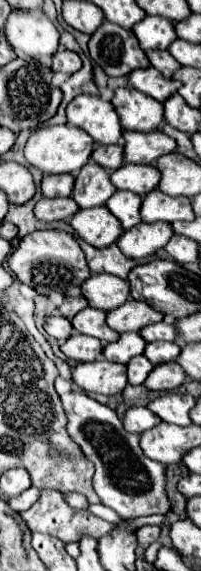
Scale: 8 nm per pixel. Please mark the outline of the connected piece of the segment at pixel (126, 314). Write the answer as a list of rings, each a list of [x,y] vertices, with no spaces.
[[[129,299],[125,305],[107,313],[107,325],[117,333],[141,331],[141,327],[157,321],[163,321],[163,313],[155,311],[145,301],[135,301],[135,299]]]

